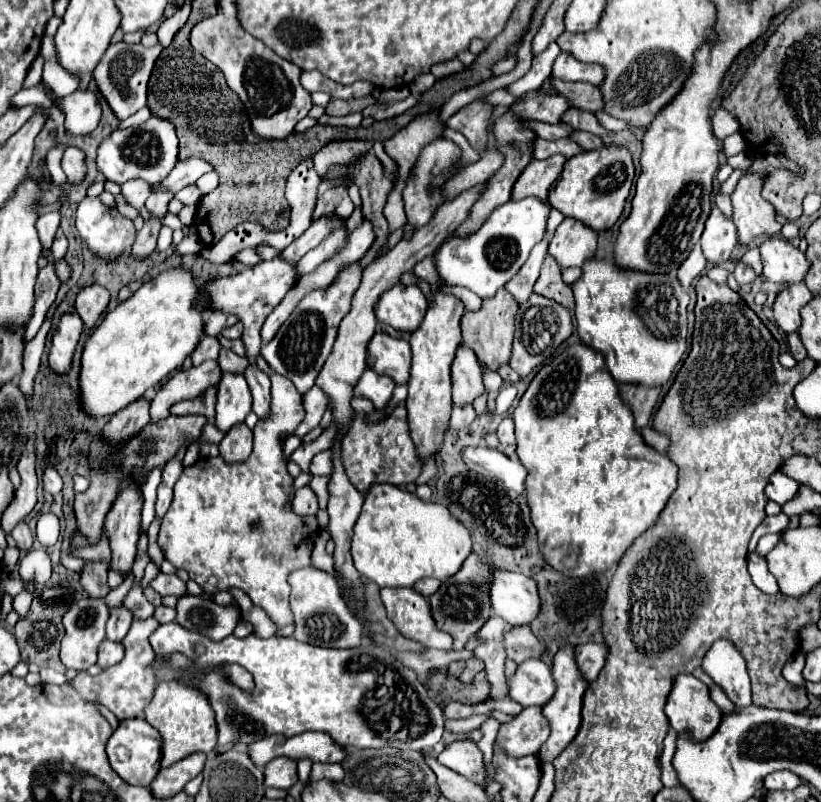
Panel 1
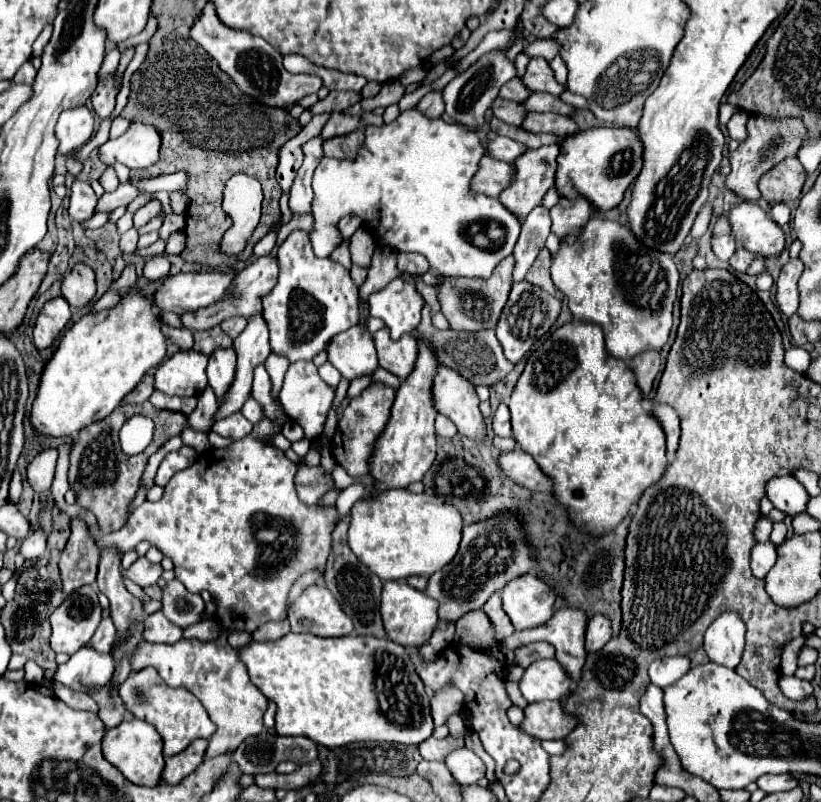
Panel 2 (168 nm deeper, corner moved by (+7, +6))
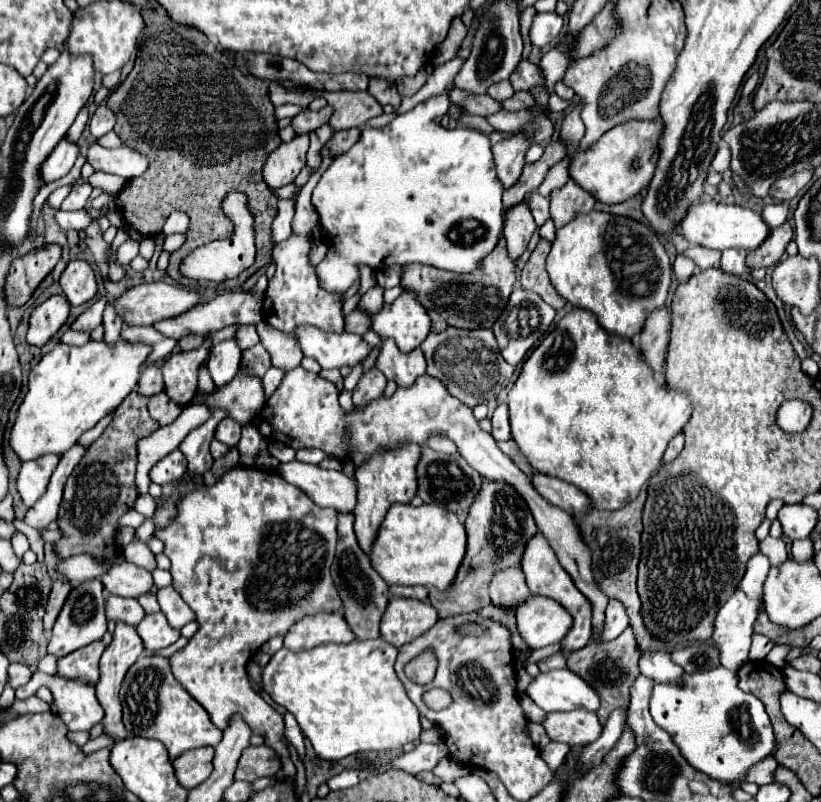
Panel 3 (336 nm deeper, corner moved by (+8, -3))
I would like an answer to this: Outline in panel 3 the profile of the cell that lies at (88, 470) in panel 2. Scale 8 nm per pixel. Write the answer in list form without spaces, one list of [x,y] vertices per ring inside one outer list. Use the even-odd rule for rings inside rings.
[[[138,392],[130,394],[130,398],[126,398],[126,402],[122,402],[122,406],[118,406],[118,410],[114,412],[108,428],[102,432],[98,440],[90,444],[84,458],[70,474],[64,486],[64,500],[58,516],[58,524],[64,536],[58,542],[54,542],[54,550],[60,556],[68,558],[80,552],[104,554],[102,550],[106,546],[112,546],[112,552],[108,554],[116,554],[120,550],[114,542],[114,532],[118,528],[116,522],[128,508],[132,508],[134,500],[138,498],[134,486],[134,474],[138,464],[136,442],[160,428],[160,424],[154,418],[150,418],[146,402],[148,400],[142,398]]]

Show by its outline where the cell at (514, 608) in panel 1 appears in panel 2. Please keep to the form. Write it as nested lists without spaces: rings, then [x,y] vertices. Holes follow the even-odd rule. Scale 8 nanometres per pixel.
[[[521,575],[503,587],[503,611],[517,631],[547,623],[555,613],[557,595],[537,575]]]

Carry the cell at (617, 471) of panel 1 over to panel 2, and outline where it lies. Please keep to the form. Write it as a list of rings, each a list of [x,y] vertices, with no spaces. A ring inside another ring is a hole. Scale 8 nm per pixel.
[[[569,321],[565,325],[561,325],[559,329],[555,329],[545,341],[543,345],[539,345],[527,359],[525,369],[511,393],[509,399],[509,411],[511,411],[511,423],[513,423],[513,435],[517,445],[527,451],[529,455],[533,455],[533,459],[537,461],[537,465],[543,469],[543,473],[547,473],[553,479],[553,493],[559,497],[559,501],[567,507],[571,519],[575,521],[575,525],[583,525],[583,529],[591,535],[603,535],[611,529],[615,529],[625,515],[629,515],[633,503],[639,501],[639,497],[643,495],[643,491],[657,483],[667,467],[667,457],[665,457],[665,433],[659,425],[659,421],[655,421],[655,415],[647,409],[643,409],[641,405],[643,401],[643,393],[635,381],[635,373],[631,373],[631,367],[627,361],[617,361],[615,357],[611,357],[605,349],[605,341],[603,341],[603,331],[599,329],[599,325],[595,323],[587,323],[587,321]]]

